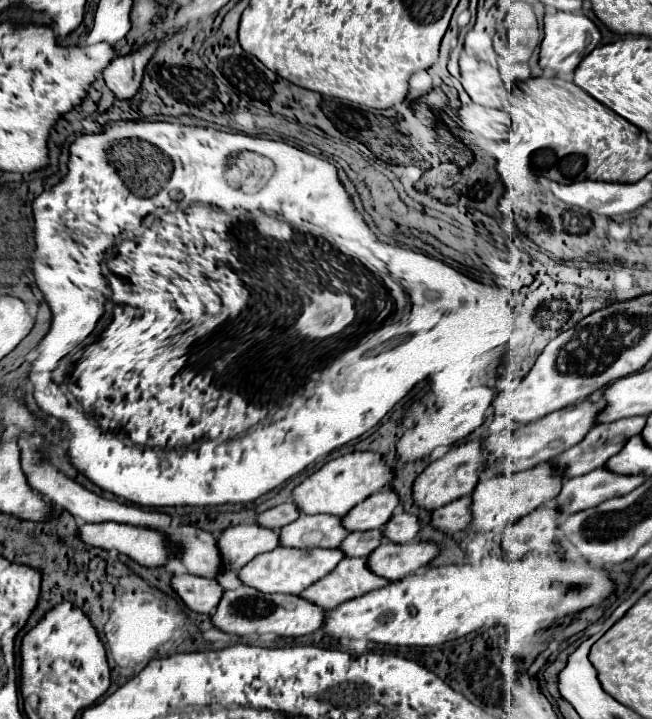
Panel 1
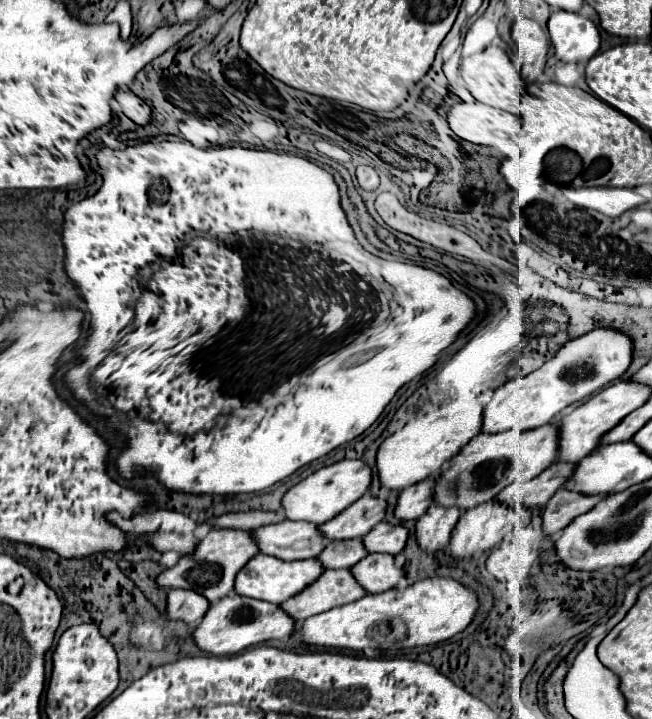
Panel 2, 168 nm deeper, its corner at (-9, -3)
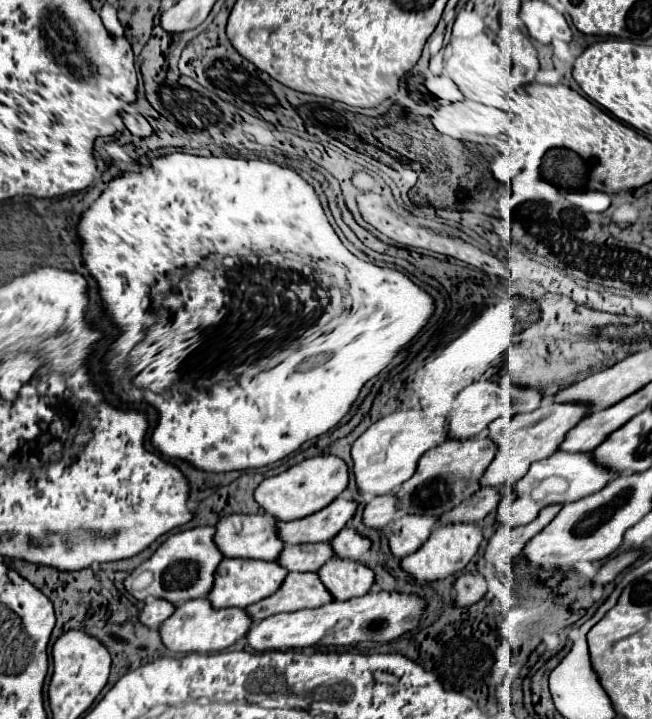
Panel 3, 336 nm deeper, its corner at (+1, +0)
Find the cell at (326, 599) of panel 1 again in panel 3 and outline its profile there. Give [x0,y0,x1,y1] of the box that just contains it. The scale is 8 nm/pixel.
[245,573,333,621]

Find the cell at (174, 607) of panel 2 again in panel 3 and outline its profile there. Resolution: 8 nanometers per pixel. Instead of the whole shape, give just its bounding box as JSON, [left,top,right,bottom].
[139,599,175,629]

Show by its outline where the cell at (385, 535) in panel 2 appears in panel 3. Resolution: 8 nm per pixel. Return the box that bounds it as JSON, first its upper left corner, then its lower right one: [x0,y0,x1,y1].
[331,529,369,561]

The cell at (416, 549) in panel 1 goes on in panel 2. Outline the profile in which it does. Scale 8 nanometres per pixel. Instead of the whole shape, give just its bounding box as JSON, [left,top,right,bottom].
[351,554,405,594]

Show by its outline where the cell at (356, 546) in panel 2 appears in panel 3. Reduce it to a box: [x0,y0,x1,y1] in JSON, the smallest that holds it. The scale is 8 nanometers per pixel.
[277,543,333,571]

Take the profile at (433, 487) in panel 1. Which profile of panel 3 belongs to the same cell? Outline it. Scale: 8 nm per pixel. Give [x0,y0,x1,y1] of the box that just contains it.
[361,493,397,529]

